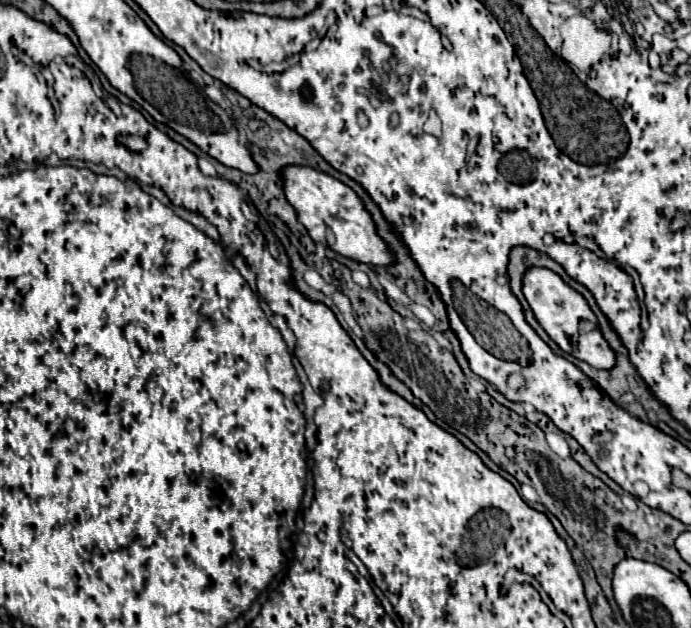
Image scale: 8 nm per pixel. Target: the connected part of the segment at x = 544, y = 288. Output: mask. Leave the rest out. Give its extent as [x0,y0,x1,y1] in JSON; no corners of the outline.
[524,268,616,370]

